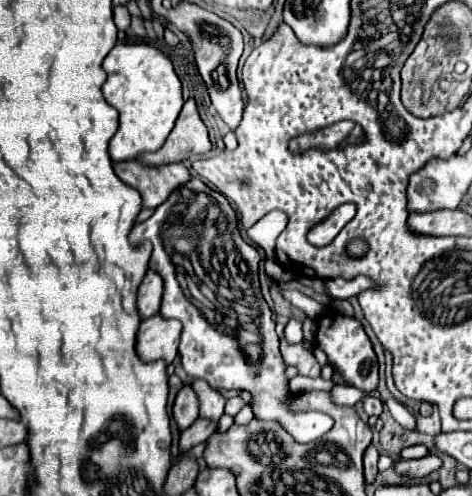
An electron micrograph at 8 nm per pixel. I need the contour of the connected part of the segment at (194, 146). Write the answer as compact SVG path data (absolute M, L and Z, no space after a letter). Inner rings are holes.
M189 98L175 122L175 130L171 130L167 142L155 152L155 154L141 154L139 162L143 164L151 164L151 166L159 166L159 164L171 164L171 162L183 162L193 154L207 154L211 150L211 140L207 134L207 126L203 124L203 120L199 118L199 110L193 98Z

